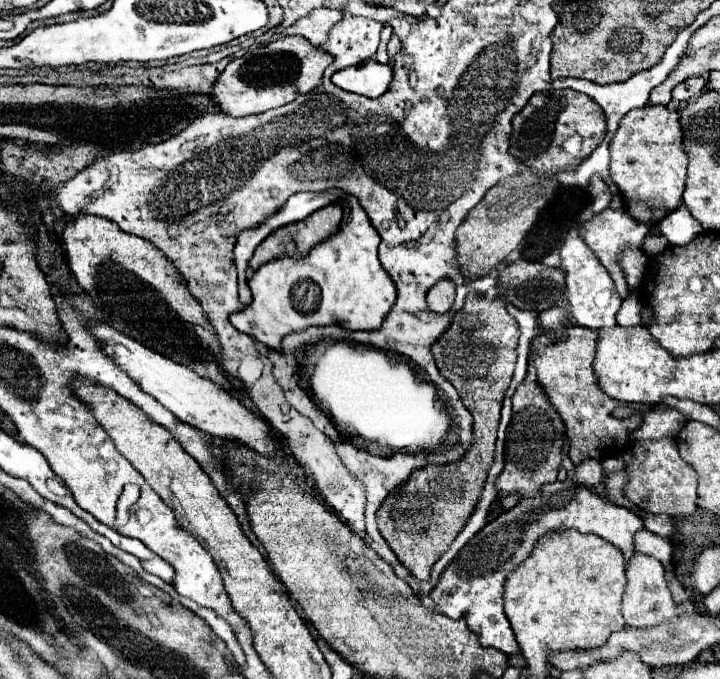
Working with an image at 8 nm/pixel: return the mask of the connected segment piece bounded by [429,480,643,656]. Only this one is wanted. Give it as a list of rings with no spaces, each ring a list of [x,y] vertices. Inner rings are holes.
[[[571,480],[545,484],[541,494],[535,498],[521,498],[519,504],[499,518],[489,522],[445,568],[439,584],[429,594],[429,598],[439,606],[439,612],[453,620],[467,620],[469,630],[483,638],[485,646],[497,648],[503,654],[521,654],[517,638],[513,638],[511,624],[504,612],[503,593],[507,574],[517,568],[533,550],[537,538],[545,536],[549,530],[575,528],[579,532],[593,532],[603,540],[617,546],[629,560],[635,552],[633,536],[643,528],[643,520],[627,508],[615,506],[609,500],[599,498],[585,486]]]

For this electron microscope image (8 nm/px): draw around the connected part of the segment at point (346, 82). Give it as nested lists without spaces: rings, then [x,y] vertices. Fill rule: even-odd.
[[[367,60],[359,66],[349,66],[345,70],[339,70],[333,74],[333,84],[347,90],[355,92],[367,98],[379,98],[385,94],[391,86],[393,80],[393,68],[389,64],[379,64],[377,60]]]

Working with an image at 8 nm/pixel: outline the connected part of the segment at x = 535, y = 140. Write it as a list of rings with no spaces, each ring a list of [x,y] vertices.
[[[575,90],[541,92],[533,94],[527,106],[513,118],[509,152],[539,174],[559,172],[579,166],[603,142],[605,130],[607,122],[601,106],[595,106],[587,94],[577,94]]]

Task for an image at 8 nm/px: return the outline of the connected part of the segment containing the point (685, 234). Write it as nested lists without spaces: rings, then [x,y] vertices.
[[[681,206],[673,210],[669,216],[665,216],[657,224],[657,230],[665,234],[665,238],[671,244],[689,244],[693,242],[693,238],[697,238],[697,234],[703,232],[703,226],[689,214],[685,206]]]

